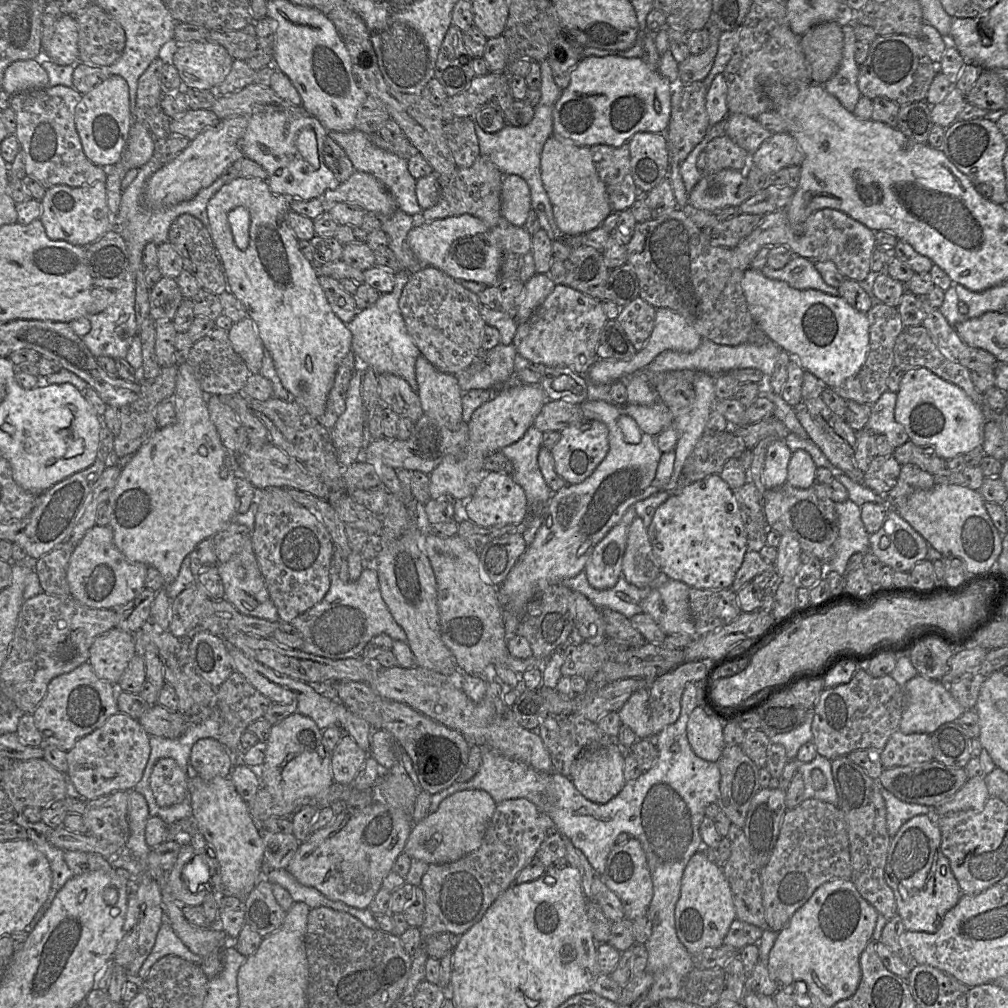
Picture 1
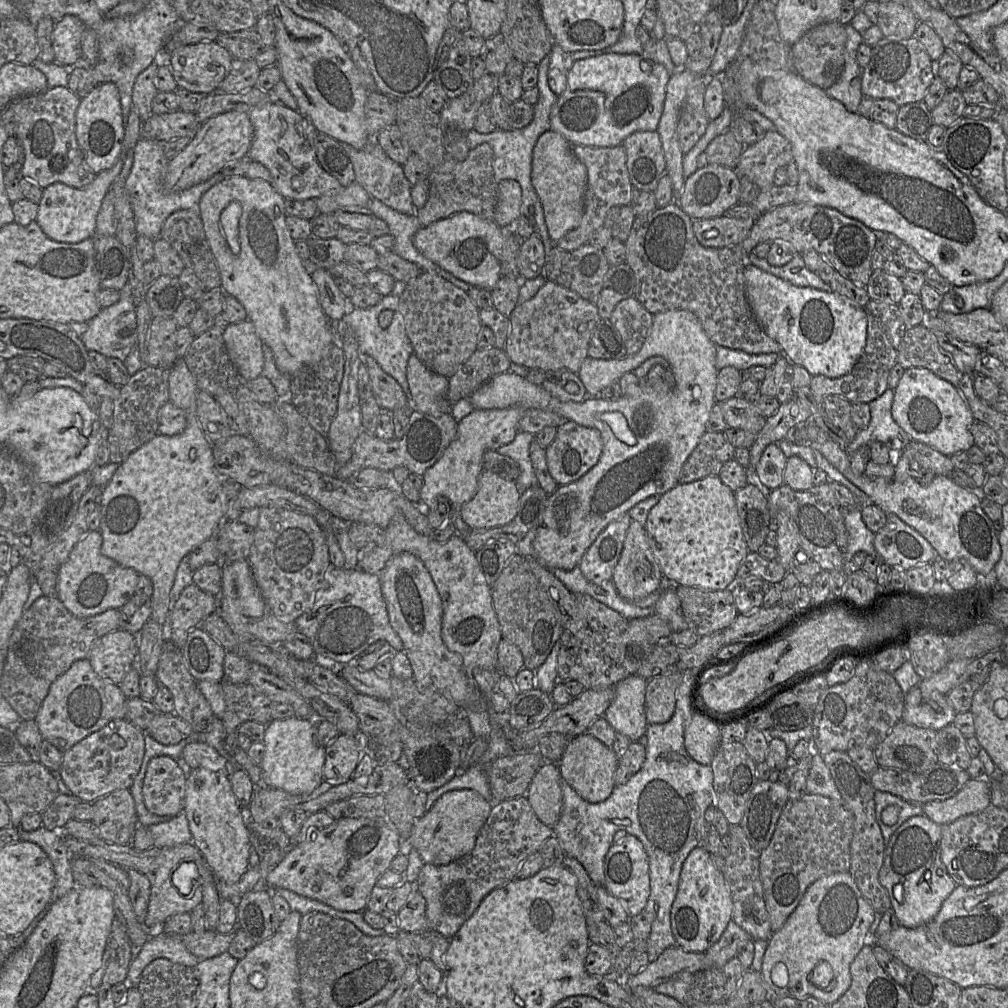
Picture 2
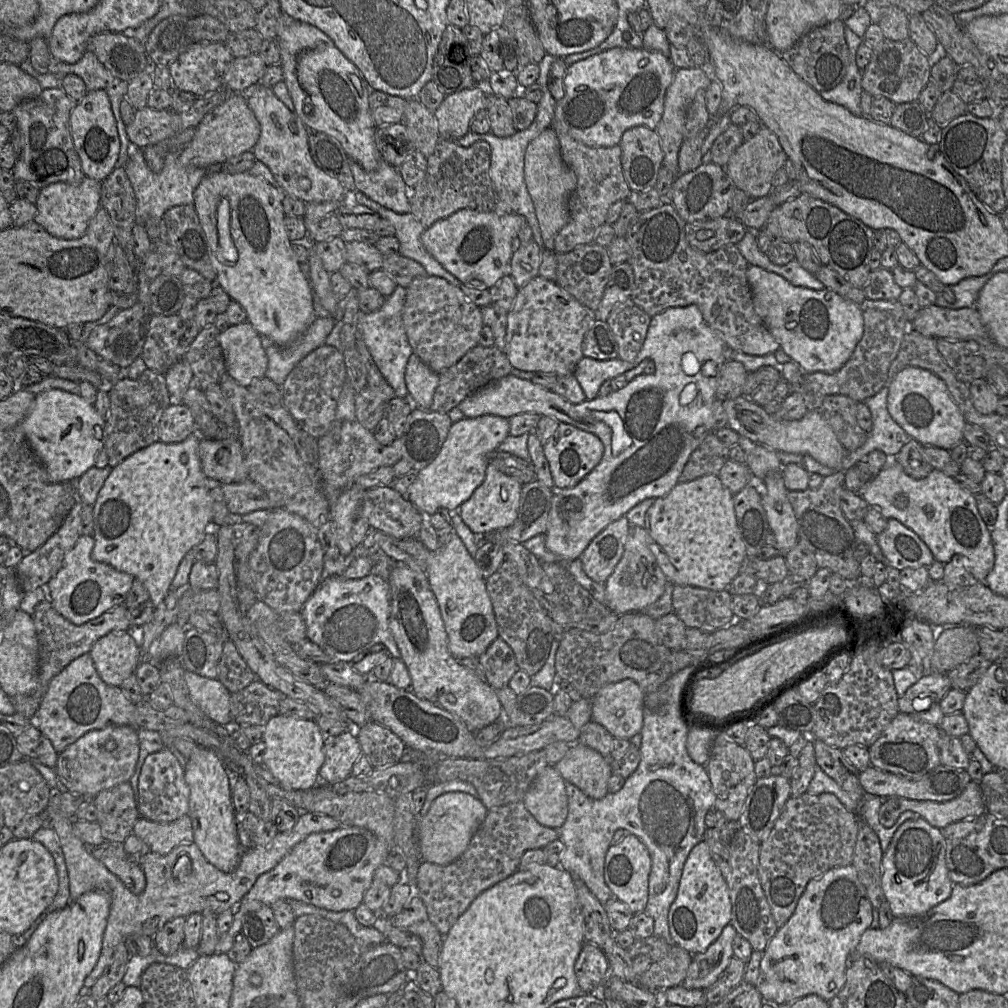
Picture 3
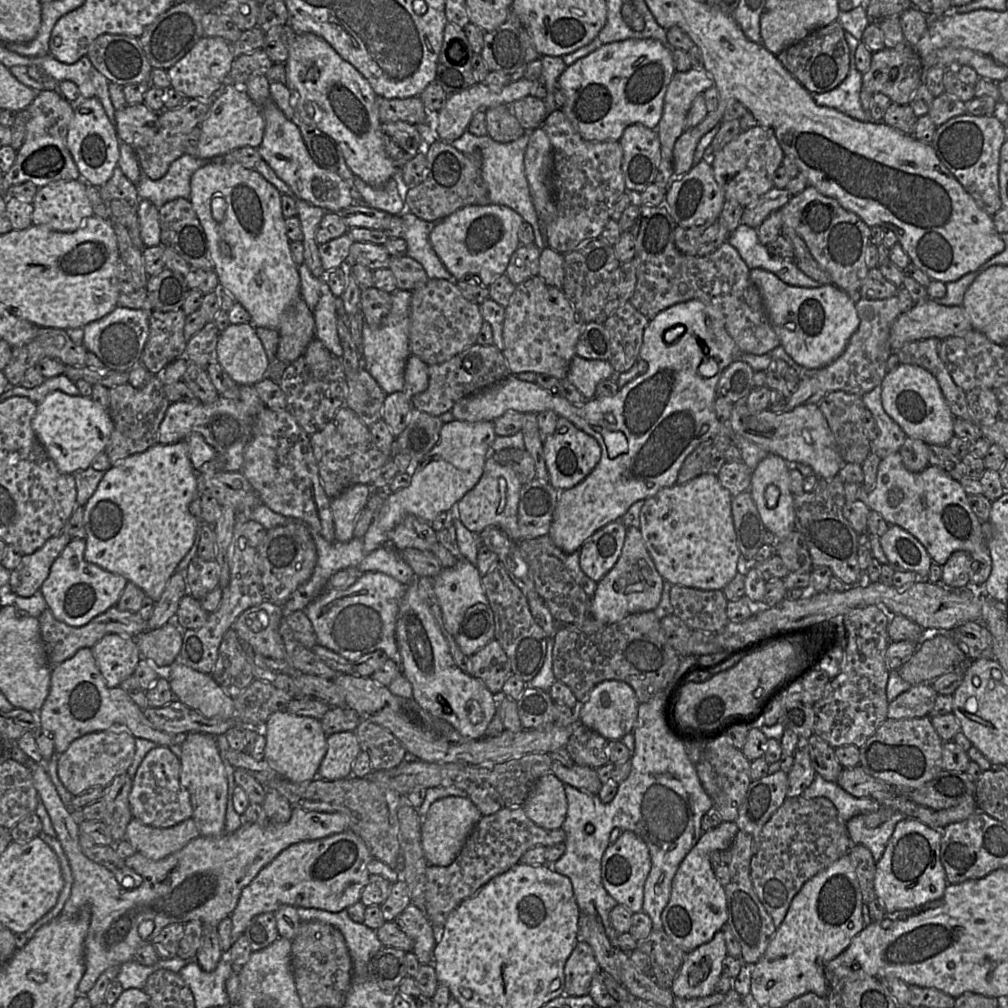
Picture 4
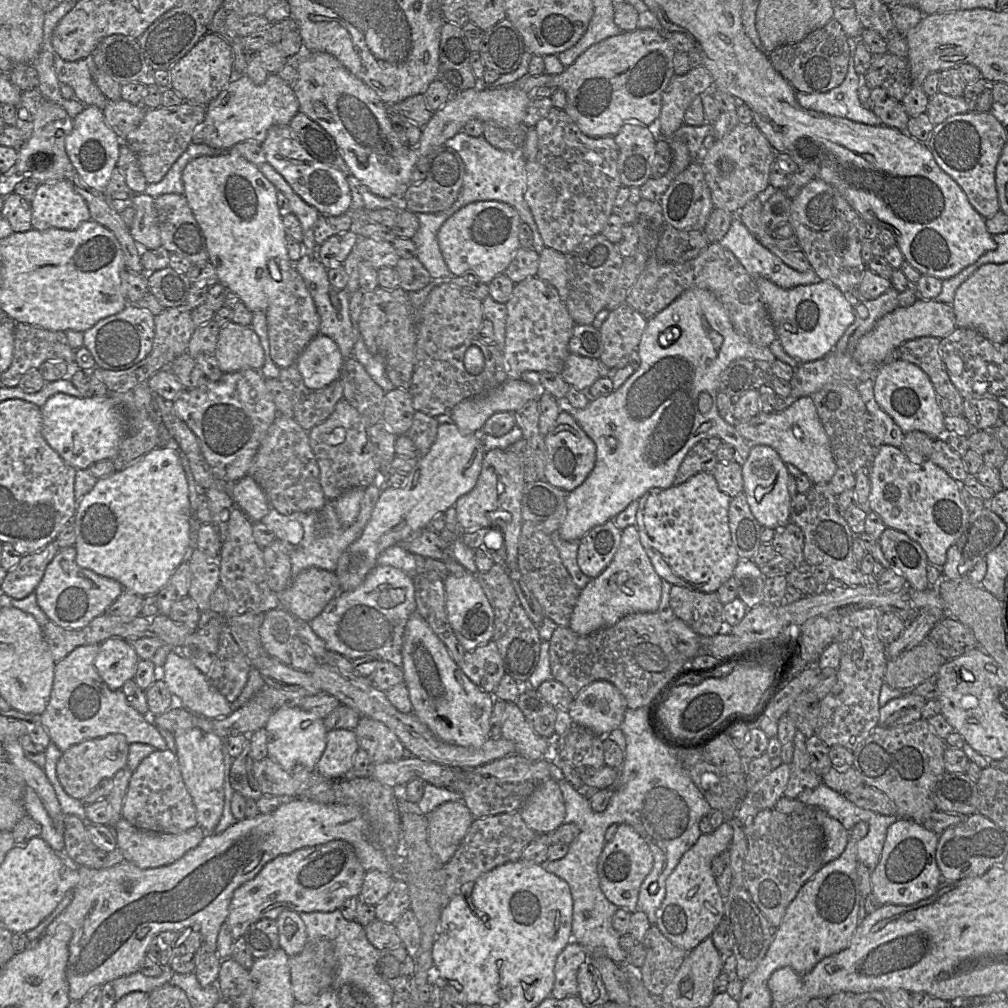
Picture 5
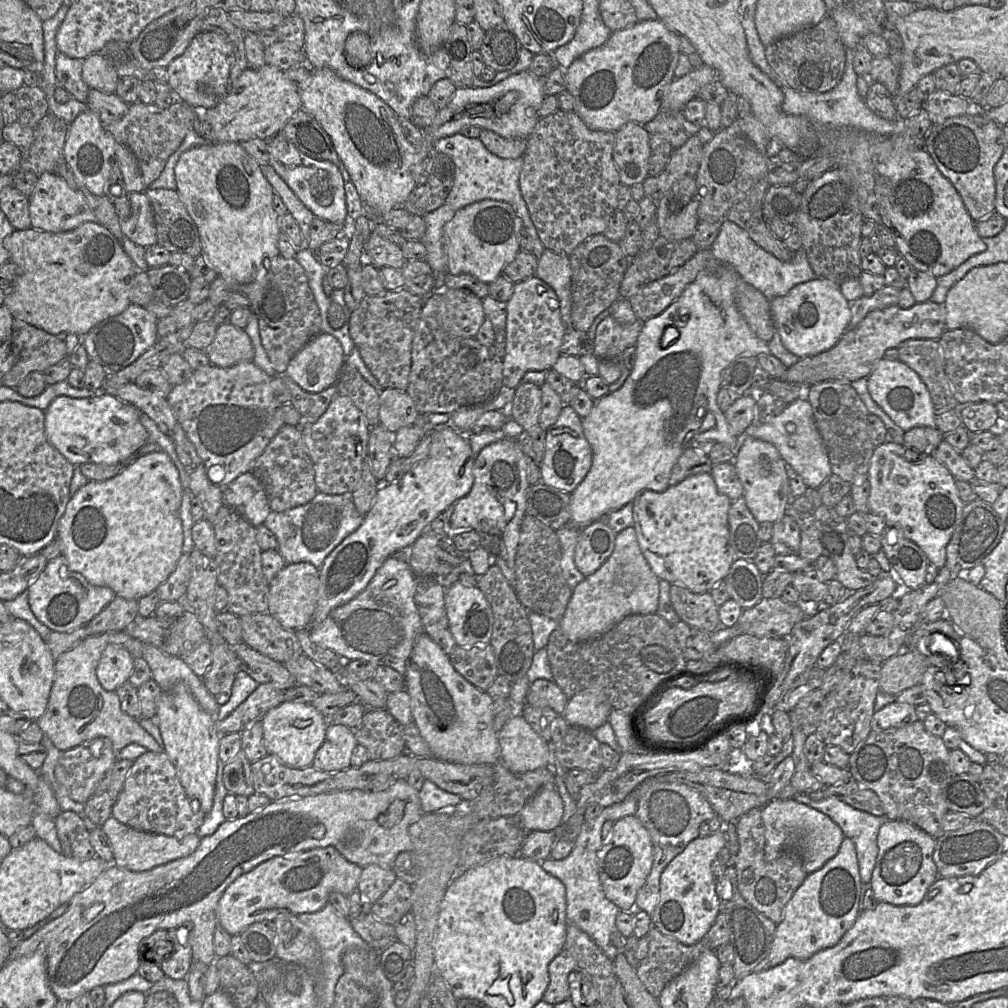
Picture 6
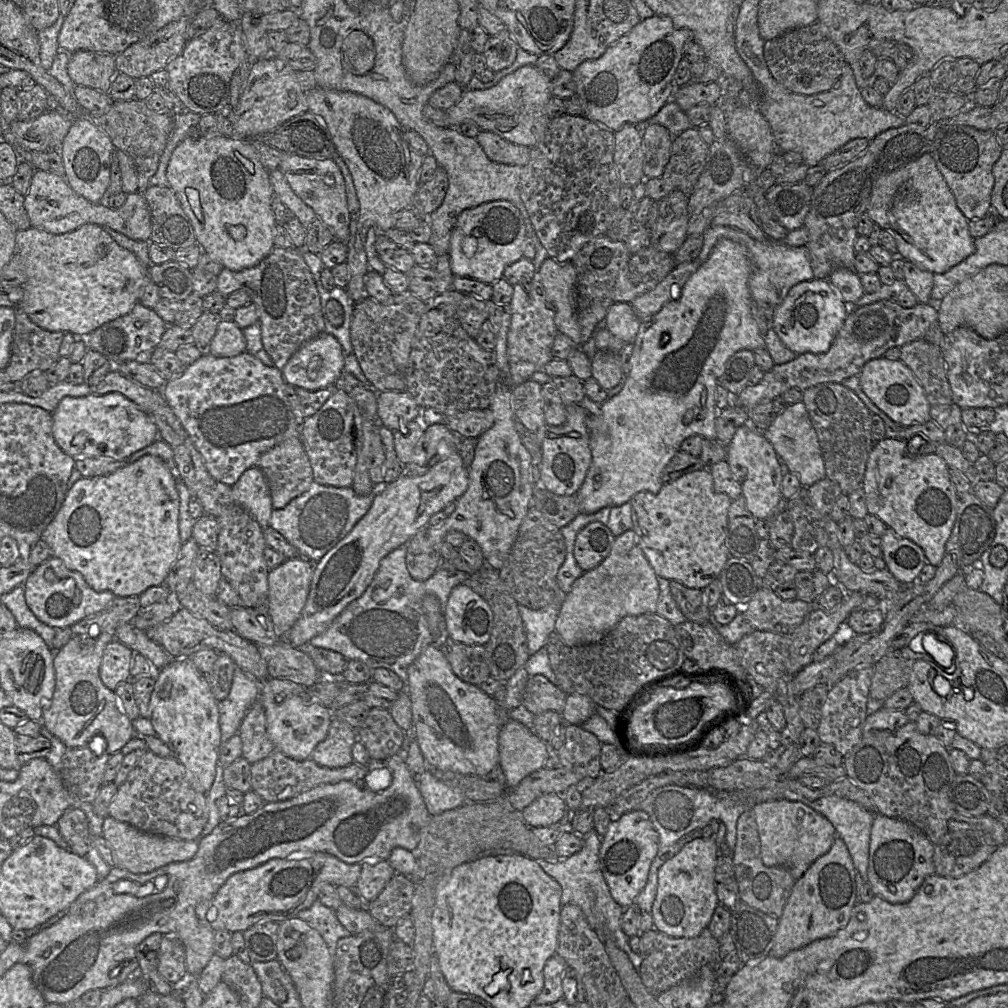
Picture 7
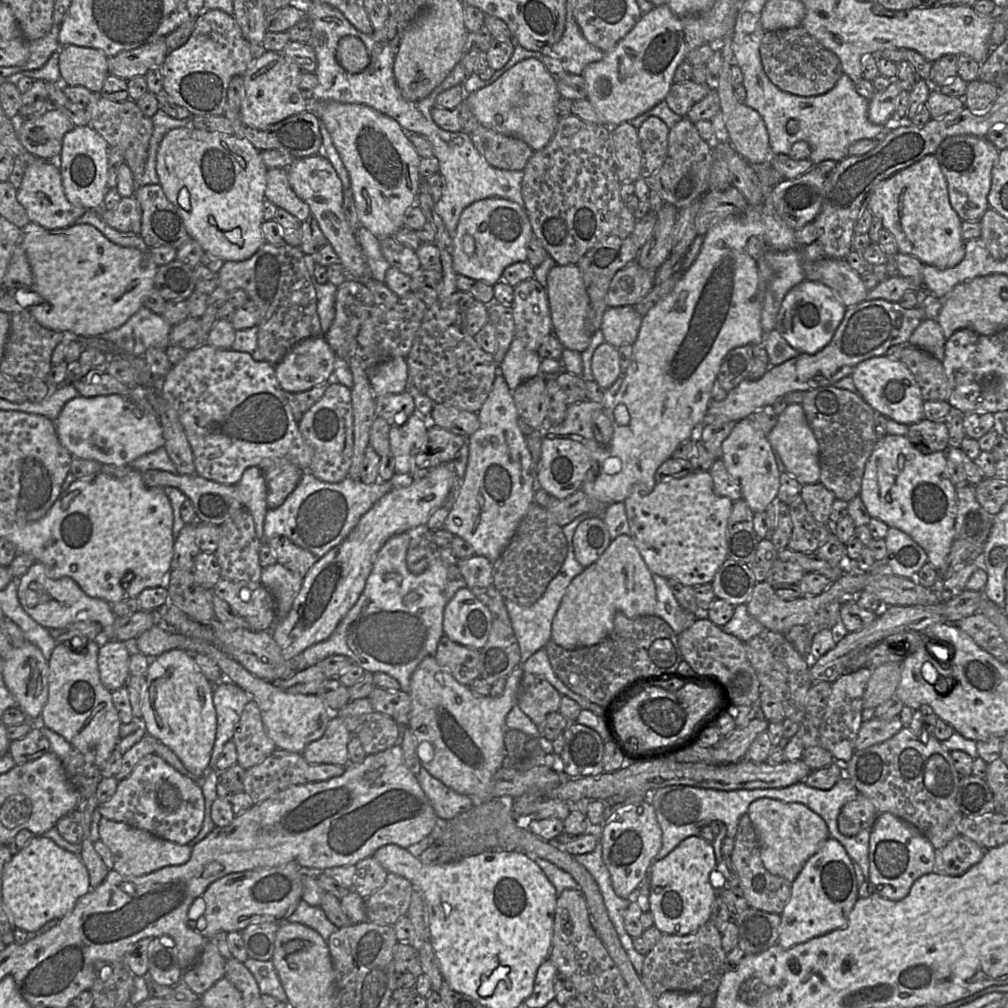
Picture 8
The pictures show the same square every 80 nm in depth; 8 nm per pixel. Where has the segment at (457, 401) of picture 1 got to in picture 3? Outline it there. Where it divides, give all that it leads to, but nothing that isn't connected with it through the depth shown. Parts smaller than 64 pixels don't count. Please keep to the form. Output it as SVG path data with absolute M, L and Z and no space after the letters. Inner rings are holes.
M410 355L405 369L405 384L411 403L422 410L429 410L439 374L431 370L417 355Z

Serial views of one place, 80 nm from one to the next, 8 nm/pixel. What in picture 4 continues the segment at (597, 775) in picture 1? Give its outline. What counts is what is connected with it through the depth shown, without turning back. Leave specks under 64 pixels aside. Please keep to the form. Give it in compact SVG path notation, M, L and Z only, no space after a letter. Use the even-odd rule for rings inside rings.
M553 761L551 771L564 784L573 786L582 792L598 795L603 786L596 769L589 766L574 764L572 767L566 767L559 761Z

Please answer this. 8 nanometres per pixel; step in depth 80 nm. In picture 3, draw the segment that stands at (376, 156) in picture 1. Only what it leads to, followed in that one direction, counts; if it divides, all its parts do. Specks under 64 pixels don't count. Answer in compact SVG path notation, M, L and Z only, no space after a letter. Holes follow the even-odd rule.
M350 160L356 191L363 193L381 206L399 214L410 213L406 184L398 170L384 160L374 171L364 170L359 163Z

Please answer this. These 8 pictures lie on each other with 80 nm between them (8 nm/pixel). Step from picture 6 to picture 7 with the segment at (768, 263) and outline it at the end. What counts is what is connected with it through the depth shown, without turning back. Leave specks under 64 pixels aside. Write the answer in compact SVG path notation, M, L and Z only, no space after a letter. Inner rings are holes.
M710 225L704 232L703 238L701 251L694 259L699 264L707 260L714 246L722 239L736 242L746 249L752 267L748 287L754 303L765 313L767 319L770 321L770 326L774 309L783 302L789 290L800 282L814 278L808 251L805 246L789 246L782 241L773 241L770 239L760 242L751 238L746 233L728 226Z

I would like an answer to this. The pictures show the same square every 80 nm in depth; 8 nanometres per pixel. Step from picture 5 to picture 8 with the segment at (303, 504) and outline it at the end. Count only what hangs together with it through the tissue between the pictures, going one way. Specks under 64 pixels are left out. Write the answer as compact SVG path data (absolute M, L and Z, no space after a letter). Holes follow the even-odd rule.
M284 458L267 459L257 467L263 472L269 509L281 506L304 474L301 468Z

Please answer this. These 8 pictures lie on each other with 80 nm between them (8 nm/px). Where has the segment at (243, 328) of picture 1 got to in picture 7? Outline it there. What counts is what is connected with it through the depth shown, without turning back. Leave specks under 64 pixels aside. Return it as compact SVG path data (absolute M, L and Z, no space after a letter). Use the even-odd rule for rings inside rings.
M220 321L208 348L203 351L215 357L234 357L246 351L246 339L233 321Z

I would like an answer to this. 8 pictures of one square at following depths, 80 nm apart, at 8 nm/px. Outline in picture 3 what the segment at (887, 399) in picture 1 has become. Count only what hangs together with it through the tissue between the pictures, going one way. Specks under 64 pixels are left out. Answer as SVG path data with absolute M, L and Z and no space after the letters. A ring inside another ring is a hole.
M884 386L877 394L864 401L872 416L872 429L862 446L854 451L844 449L842 471L855 466L873 450L880 450L886 455L895 456L912 439L889 414L888 391L888 386Z

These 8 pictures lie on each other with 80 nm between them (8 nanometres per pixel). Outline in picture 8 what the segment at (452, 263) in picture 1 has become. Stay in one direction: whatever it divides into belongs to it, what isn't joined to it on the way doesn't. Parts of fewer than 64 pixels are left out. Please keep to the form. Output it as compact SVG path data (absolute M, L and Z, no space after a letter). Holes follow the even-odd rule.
M500 197L475 201L461 213L452 238L453 268L457 274L494 286L507 266L527 260L527 244L533 236L528 214L517 203Z

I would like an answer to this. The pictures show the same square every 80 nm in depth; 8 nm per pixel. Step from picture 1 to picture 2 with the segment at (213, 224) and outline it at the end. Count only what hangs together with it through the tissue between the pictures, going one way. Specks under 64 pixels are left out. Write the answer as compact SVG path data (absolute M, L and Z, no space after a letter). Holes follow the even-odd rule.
M231 176L213 185L200 199L200 218L211 251L221 276L221 288L225 294L235 297L245 308L249 319L263 344L269 346L279 371L292 376L302 368L317 365L334 345L334 331L330 319L319 303L318 289L305 262L299 257L295 241L286 224L285 198L272 185L260 178ZM231 202L239 202L242 214L239 220L240 253L233 254L220 223L224 208Z

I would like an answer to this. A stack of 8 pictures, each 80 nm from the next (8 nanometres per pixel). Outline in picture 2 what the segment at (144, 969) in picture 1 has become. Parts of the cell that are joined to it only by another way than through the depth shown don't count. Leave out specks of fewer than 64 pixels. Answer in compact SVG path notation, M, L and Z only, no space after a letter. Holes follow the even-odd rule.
M159 929L149 931L149 939L129 965L126 983L137 986L144 968L153 960L166 958L174 963L195 967L199 959L184 945L181 935L169 935Z

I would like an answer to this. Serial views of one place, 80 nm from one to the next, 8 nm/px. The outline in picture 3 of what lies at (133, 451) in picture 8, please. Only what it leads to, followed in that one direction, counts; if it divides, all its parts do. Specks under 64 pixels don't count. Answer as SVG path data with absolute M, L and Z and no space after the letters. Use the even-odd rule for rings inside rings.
M61 389L36 395L21 426L50 480L56 483L74 483L94 466L97 453L105 446L105 419L83 397Z

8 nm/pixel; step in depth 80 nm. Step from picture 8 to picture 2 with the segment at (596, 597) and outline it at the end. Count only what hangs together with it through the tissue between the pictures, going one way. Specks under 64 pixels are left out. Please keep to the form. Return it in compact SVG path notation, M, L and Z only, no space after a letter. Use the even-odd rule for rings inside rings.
M632 520L611 581L626 600L640 600L654 592L663 577L644 526Z

